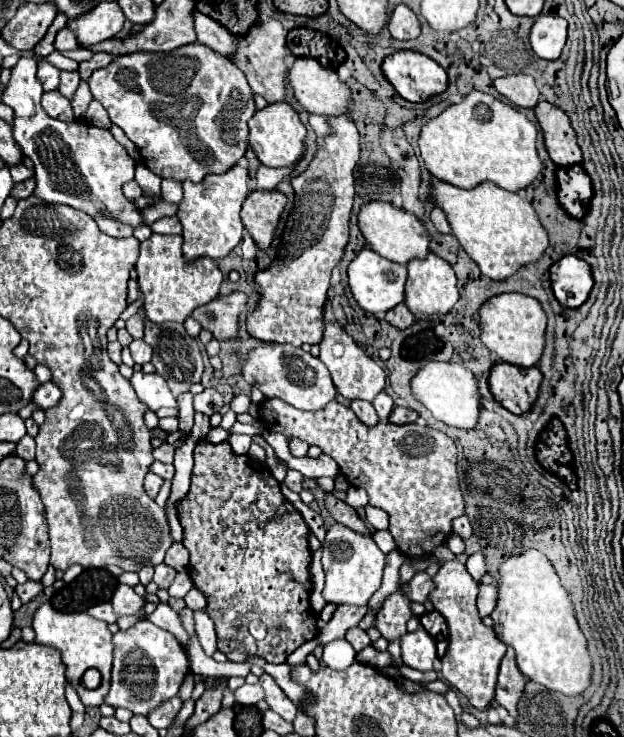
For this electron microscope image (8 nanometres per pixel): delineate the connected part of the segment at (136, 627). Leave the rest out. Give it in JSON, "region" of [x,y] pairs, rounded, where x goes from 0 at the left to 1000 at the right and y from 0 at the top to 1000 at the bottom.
{"region":[[[220,841],[207,855],[191,855],[181,863],[184,896],[178,912],[178,936],[168,947],[168,955],[184,961],[204,961],[213,969],[236,972],[258,953],[284,944],[293,920],[303,915],[303,896],[293,885],[293,877],[280,863],[242,841]]]}

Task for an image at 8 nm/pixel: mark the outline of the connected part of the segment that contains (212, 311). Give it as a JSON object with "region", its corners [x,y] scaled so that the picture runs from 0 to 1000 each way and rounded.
{"region":[[[373,396],[361,404],[345,404],[329,415],[309,421],[309,431],[322,437],[325,445],[341,450],[348,461],[377,461],[380,456],[380,431],[393,421],[396,402]]]}

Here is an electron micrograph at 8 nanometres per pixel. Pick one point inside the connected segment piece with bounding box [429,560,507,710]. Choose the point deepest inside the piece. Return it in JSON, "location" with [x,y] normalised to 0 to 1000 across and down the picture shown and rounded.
{"location":[755,902]}

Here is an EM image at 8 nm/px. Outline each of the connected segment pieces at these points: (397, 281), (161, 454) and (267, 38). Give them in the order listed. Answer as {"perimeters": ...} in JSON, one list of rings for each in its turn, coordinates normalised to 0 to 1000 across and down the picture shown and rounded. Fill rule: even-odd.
{"perimeters":[[[[591,336],[579,339],[572,350],[559,358],[559,391],[572,412],[601,429],[614,429],[617,423],[623,423],[627,418],[633,418],[649,407],[649,383],[652,383],[652,361],[633,358]]],[[[261,600],[255,608],[245,611],[248,624],[255,624],[255,627],[261,627],[261,630],[274,630],[274,627],[277,627],[277,616],[280,616],[280,605],[274,605],[274,602],[268,602],[268,600]]],[[[415,27],[412,35],[405,35],[396,49],[380,52],[380,76],[373,76],[370,81],[396,100],[396,111],[405,119],[409,128],[418,128],[431,141],[438,138],[457,138],[460,133],[460,57],[457,57],[457,38],[450,35],[450,30],[444,27]]]]}

